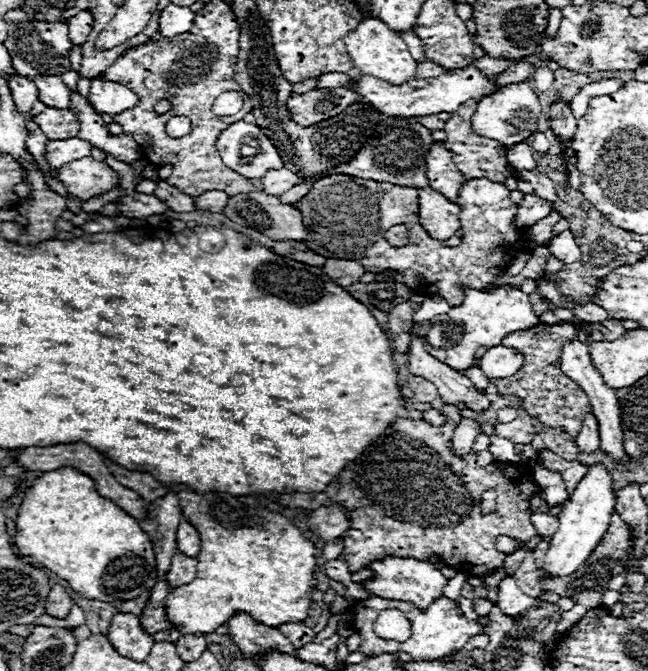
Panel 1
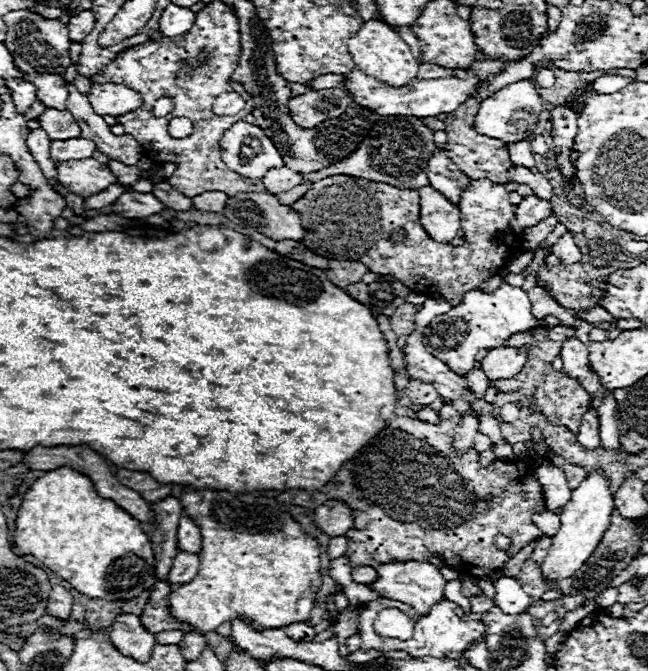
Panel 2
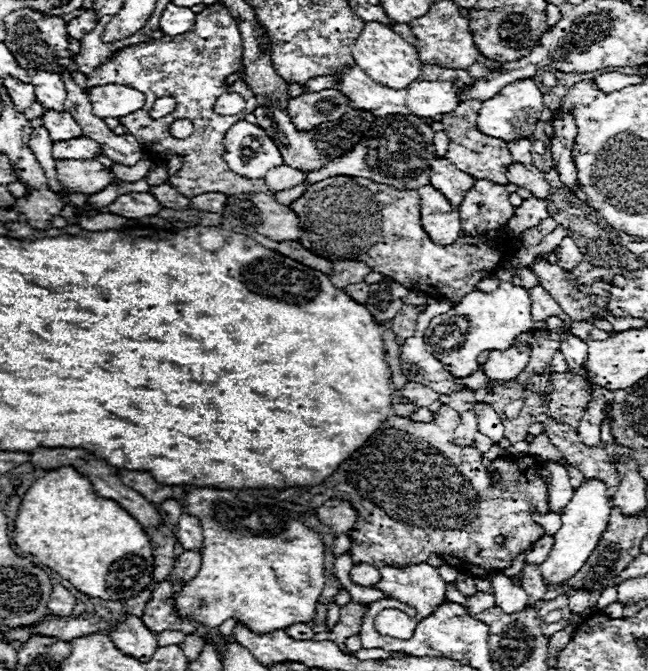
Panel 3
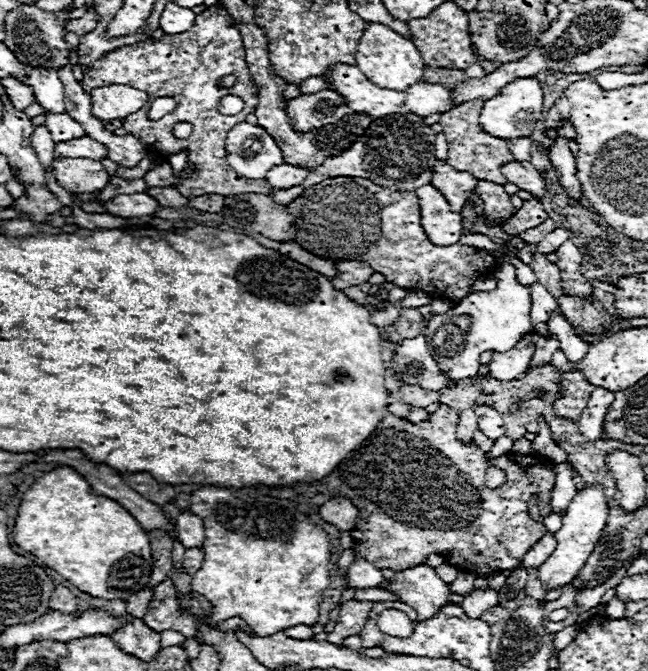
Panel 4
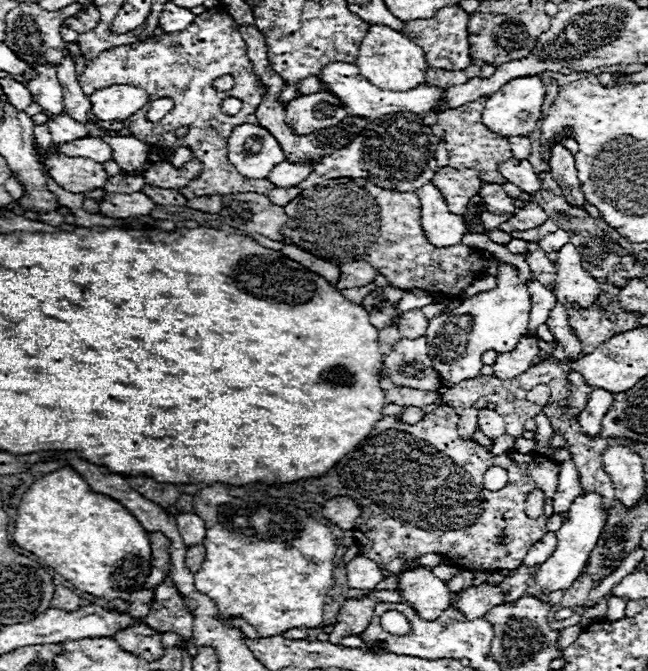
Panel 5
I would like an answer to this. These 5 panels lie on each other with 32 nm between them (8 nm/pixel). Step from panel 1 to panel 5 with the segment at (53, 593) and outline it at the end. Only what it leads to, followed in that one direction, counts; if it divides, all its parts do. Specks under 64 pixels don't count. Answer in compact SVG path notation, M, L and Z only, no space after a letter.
M56 586L56 592L54 592L54 598L52 598L52 604L50 606L72 612L72 610L78 610L80 608L80 602L82 600L72 590L68 590L64 586Z

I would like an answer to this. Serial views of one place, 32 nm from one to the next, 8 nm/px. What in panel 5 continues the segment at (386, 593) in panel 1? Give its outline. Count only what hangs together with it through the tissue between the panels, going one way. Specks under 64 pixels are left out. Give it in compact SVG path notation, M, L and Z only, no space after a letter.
M428 568L400 572L400 592L406 602L416 606L420 618L434 620L450 606L450 590Z

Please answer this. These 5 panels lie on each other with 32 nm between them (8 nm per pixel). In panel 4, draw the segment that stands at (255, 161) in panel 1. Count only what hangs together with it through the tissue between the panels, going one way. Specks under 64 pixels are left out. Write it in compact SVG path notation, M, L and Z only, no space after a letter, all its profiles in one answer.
M242 122L228 132L226 138L228 164L246 178L262 180L268 170L282 164L284 156L274 138L260 126Z

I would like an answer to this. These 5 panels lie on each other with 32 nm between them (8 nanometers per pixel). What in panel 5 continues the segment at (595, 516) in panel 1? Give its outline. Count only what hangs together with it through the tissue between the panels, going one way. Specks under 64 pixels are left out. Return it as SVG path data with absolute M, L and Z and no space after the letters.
M582 494L576 498L576 502L570 506L568 510L568 520L564 520L564 526L556 532L558 538L558 548L554 550L554 554L536 570L536 584L540 586L540 590L544 594L556 592L556 590L568 590L578 576L582 574L598 538L600 532L606 524L606 512L602 510L602 498L598 494Z

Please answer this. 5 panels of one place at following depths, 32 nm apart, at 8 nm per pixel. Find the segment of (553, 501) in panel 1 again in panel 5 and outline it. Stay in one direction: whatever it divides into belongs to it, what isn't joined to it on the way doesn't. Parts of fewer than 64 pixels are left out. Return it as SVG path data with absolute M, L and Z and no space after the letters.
M572 460L562 462L558 484L560 486L552 498L552 506L554 506L556 514L562 514L568 510L568 506L572 506L576 496L580 496L584 492L580 486L580 472Z

